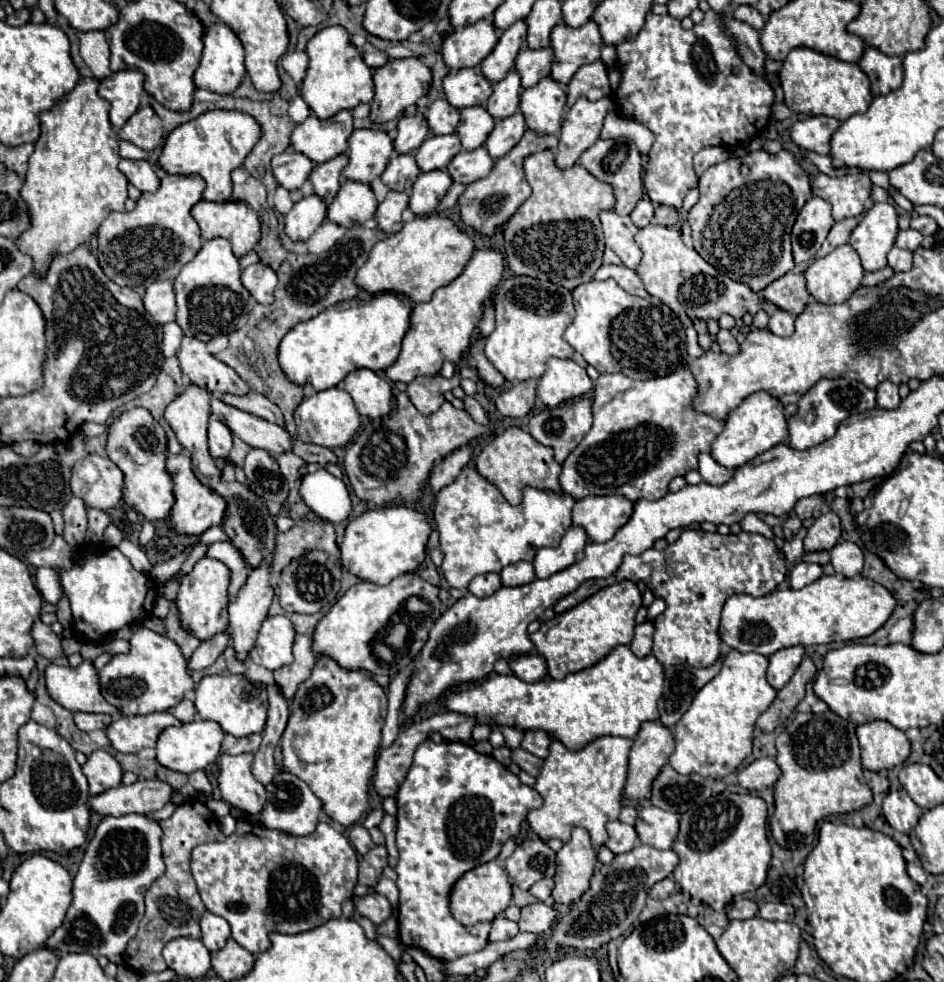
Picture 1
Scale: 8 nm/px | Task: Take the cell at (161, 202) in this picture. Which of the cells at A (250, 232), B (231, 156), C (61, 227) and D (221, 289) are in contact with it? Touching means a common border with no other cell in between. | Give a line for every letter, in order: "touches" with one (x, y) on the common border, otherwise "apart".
A: touches (195, 219)
B: touches (193, 173)
C: touches (107, 216)
D: touches (189, 261)

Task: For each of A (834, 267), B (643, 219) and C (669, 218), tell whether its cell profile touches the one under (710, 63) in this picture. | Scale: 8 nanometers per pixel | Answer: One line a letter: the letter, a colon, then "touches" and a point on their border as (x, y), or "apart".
A: apart
B: touches (649, 198)
C: touches (668, 205)

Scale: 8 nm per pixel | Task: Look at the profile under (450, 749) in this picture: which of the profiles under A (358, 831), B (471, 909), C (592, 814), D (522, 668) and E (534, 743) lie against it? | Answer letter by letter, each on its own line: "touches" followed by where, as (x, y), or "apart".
A: apart
B: touches (453, 885)
C: touches (535, 808)
D: apart
E: apart

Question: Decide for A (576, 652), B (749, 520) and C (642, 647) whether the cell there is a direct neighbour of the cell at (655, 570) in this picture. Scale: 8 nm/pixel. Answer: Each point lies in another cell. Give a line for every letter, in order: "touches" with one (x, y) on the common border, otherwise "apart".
A: touches (595, 592)
B: touches (755, 533)
C: touches (652, 636)

